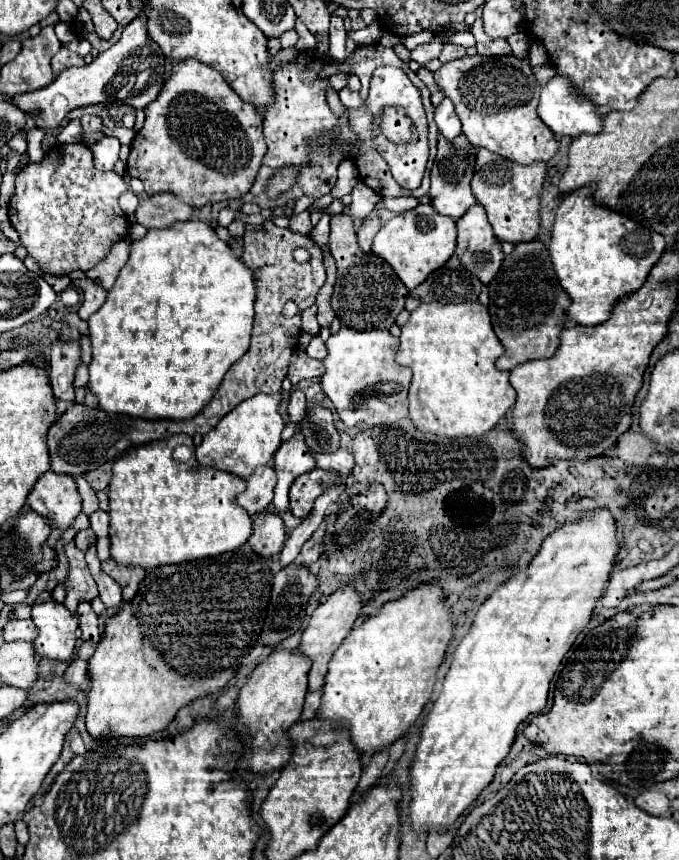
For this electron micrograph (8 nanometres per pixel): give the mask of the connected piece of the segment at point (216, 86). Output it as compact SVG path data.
M196 59L178 61L158 99L152 101L144 113L146 121L132 141L126 173L130 177L138 177L144 183L144 191L148 195L176 193L176 197L180 197L190 207L202 207L214 201L236 199L250 191L262 165L262 155L266 153L262 117L252 103L242 101L238 93L234 93L234 89L218 71Z

